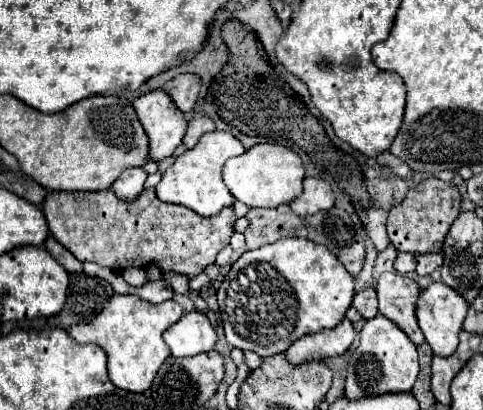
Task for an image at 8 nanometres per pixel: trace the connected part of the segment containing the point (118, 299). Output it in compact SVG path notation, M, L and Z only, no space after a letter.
M115 294L109 304L87 324L77 324L69 328L69 336L79 344L97 344L107 354L109 380L121 388L131 392L145 392L153 384L153 378L161 364L171 356L167 344L161 334L171 324L175 324L183 314L183 308L167 300L159 306L141 300L131 294Z

